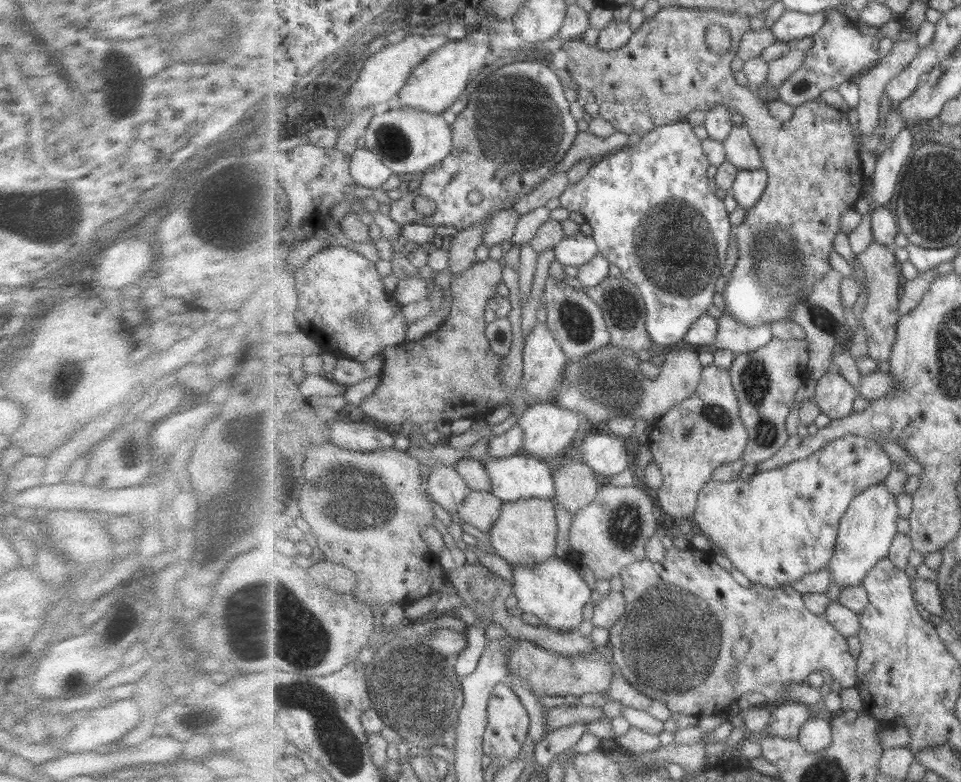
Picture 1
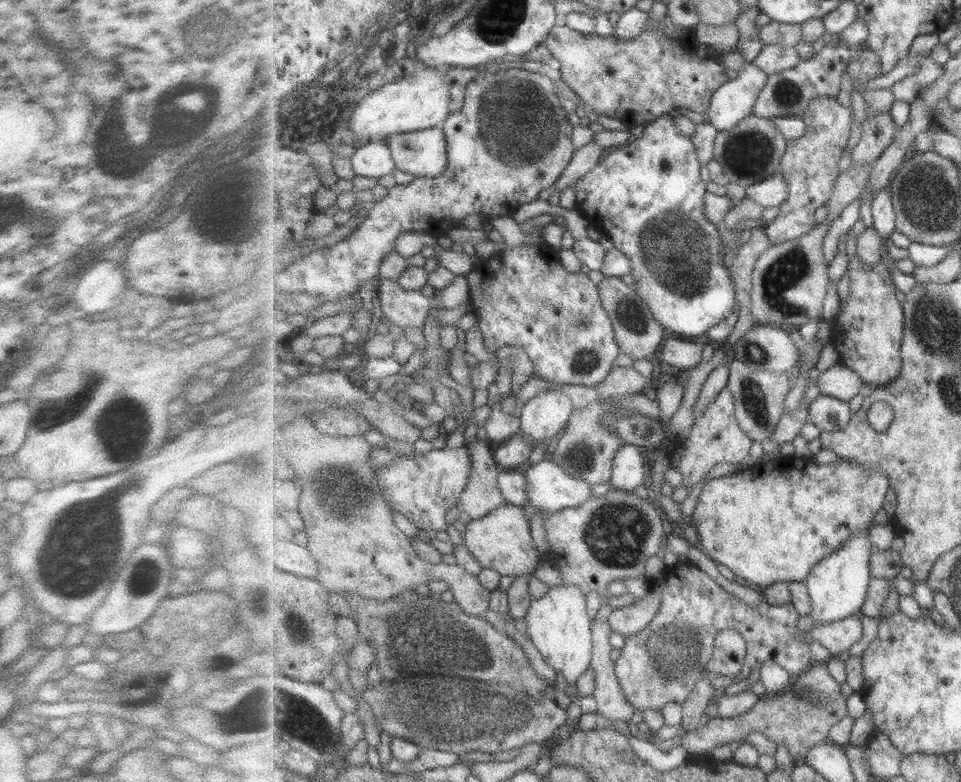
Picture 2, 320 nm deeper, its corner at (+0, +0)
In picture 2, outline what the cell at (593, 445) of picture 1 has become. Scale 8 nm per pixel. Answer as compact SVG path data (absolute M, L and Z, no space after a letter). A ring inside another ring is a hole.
M625 445L620 448L613 461L612 488L631 493L641 485L647 485L649 467L638 446Z

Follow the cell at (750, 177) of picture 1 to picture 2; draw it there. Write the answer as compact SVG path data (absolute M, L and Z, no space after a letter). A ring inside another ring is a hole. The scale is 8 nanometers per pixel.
M779 172L767 178L762 183L745 188L746 198L758 203L764 208L780 206L789 196L789 185Z

